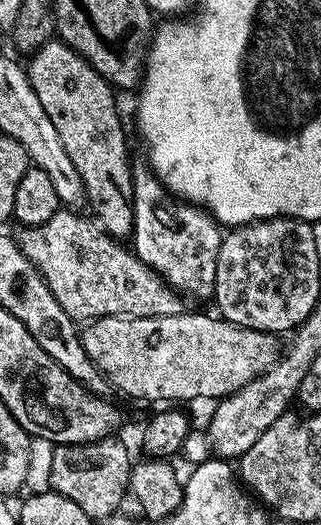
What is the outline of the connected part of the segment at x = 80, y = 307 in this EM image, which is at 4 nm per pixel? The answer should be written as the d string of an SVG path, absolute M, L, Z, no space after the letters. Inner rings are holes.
M61 209L51 217L43 227L29 227L22 233L21 246L29 261L43 274L43 280L49 285L53 297L76 321L94 321L110 315L130 315L131 317L173 317L184 314L184 296L160 277L151 267L146 267L134 250L123 248L122 242L116 241L104 233L94 222L89 223L79 216L75 209Z

